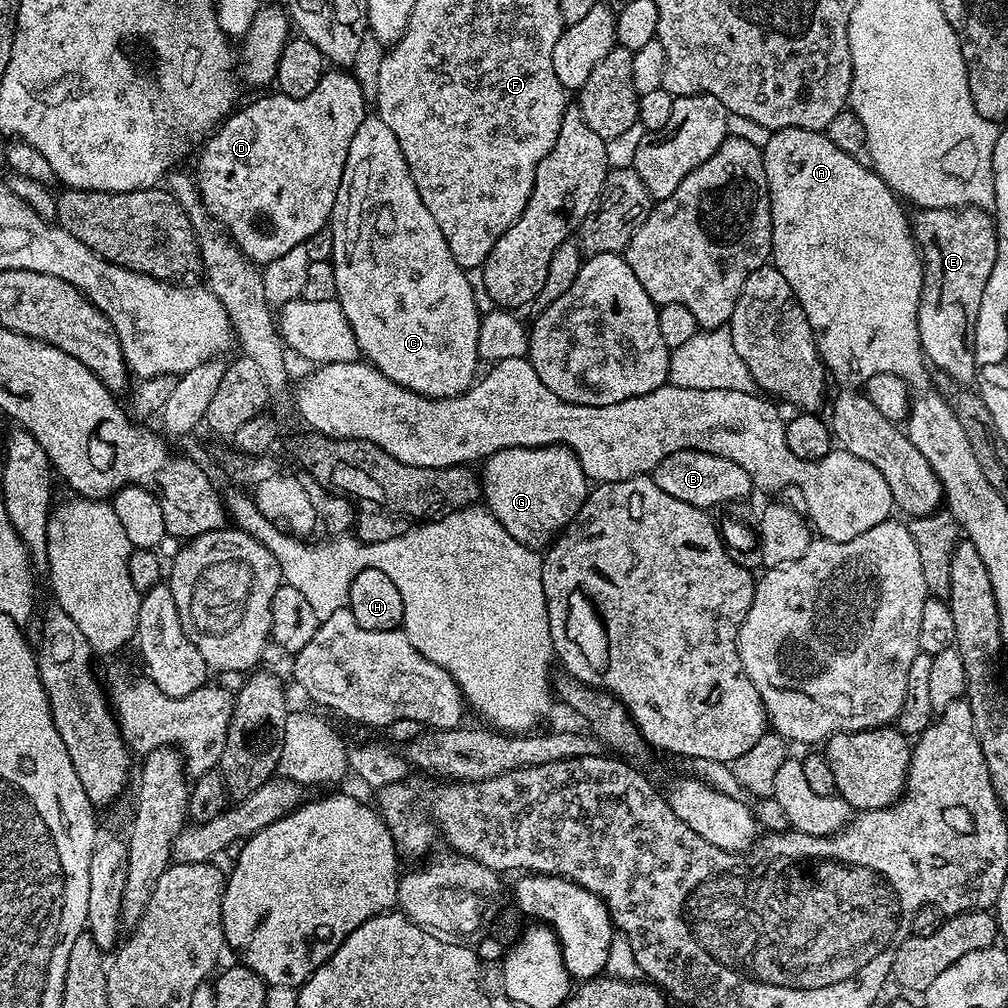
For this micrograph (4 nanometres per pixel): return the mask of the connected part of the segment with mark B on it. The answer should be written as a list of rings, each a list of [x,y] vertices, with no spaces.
[[[692,448],[669,451],[654,473],[656,485],[673,498],[682,502],[690,502],[690,506],[698,506],[705,510],[713,510],[719,504],[732,504],[735,500],[744,500],[754,492],[750,474],[738,466],[738,462],[730,462],[726,458],[718,458],[714,454],[695,452]]]

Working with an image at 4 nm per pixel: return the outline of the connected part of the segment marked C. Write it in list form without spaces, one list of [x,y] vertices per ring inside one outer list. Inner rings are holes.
[[[375,114],[365,115],[363,122],[358,126],[347,151],[346,166],[343,167],[342,182],[338,186],[338,198],[334,202],[330,232],[332,228],[332,256],[330,263],[334,270],[334,282],[336,283],[335,300],[342,306],[342,314],[346,314],[346,322],[354,330],[354,338],[358,338],[361,357],[373,368],[377,368],[390,382],[398,382],[411,392],[417,392],[423,396],[430,396],[434,400],[444,400],[448,396],[460,396],[467,392],[477,379],[476,364],[481,363],[480,350],[480,310],[478,297],[468,281],[468,273],[458,262],[454,262],[454,254],[450,254],[450,246],[446,246],[446,238],[442,238],[442,230],[438,230],[438,222],[434,222],[434,214],[426,210],[426,202],[422,202],[422,194],[418,194],[418,186],[414,186],[414,178],[406,165],[405,155],[402,154],[398,138],[390,130],[386,122],[382,122],[380,116]]]

